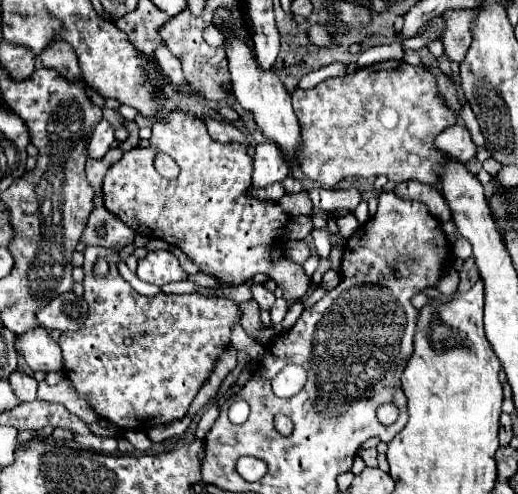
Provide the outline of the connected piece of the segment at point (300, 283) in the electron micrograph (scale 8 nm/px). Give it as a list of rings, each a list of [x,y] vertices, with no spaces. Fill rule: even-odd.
[[[181,111],[167,113],[163,121],[153,123],[153,135],[149,141],[151,145],[147,149],[127,151],[115,165],[109,167],[105,175],[103,203],[113,215],[133,217],[133,225],[149,225],[149,233],[153,237],[161,237],[163,241],[177,245],[193,263],[199,265],[203,273],[225,275],[225,281],[231,283],[243,283],[255,273],[265,273],[277,281],[277,285],[283,289],[283,297],[289,301],[297,301],[309,291],[311,281],[303,273],[303,267],[285,257],[281,257],[279,261],[271,261],[271,243],[279,243],[279,231],[281,227],[285,227],[287,215],[275,201],[259,201],[245,195],[245,191],[251,187],[253,169],[247,145],[213,141],[203,121],[193,119],[191,115]],[[157,153],[167,153],[181,167],[181,175],[175,181],[163,179],[153,167]]]

